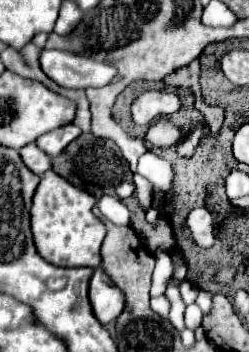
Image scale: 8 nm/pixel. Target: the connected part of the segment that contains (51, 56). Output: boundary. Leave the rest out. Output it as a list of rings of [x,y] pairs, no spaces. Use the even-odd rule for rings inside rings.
[[[43,50],[39,64],[41,70],[63,88],[101,88],[117,74],[111,64],[59,50]]]

